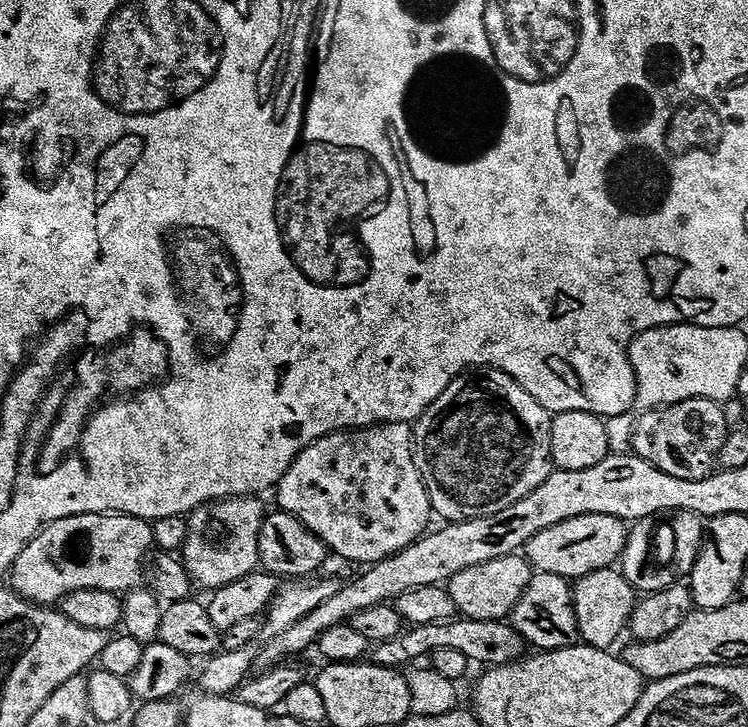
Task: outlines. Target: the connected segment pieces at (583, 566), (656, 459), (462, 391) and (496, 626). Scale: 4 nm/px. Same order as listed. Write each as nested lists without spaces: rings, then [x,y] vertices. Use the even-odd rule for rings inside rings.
[[[590,514],[589,516],[579,516],[578,518],[570,518],[566,522],[558,522],[554,526],[550,526],[546,530],[542,530],[538,534],[534,534],[534,538],[530,538],[527,544],[524,545],[522,552],[526,557],[529,564],[532,565],[536,572],[549,572],[550,574],[558,574],[563,576],[565,580],[569,582],[575,582],[580,579],[581,576],[588,576],[592,572],[597,572],[603,568],[613,567],[617,562],[616,559],[621,559],[623,555],[623,549],[628,541],[629,529],[626,527],[625,521],[614,518],[613,516],[603,516],[602,514]]]
[[[683,400],[677,404],[661,406],[655,410],[641,411],[639,413],[641,416],[637,418],[636,425],[632,428],[631,451],[638,458],[650,462],[650,466],[670,474],[670,478],[705,480],[706,477],[712,475],[718,451],[730,433],[728,420],[720,408],[723,407],[715,400]]]
[[[484,368],[473,371],[471,374],[461,374],[446,386],[446,390],[438,393],[434,403],[429,406],[414,424],[414,443],[412,454],[416,457],[418,474],[428,491],[428,497],[432,503],[433,513],[440,516],[444,522],[459,522],[462,520],[476,520],[479,516],[493,516],[496,512],[506,510],[511,504],[516,504],[522,498],[526,498],[550,475],[550,451],[549,451],[549,427],[550,413],[542,407],[537,400],[510,374],[506,374],[497,368]]]
[[[453,618],[438,624],[418,624],[404,631],[381,639],[371,649],[371,659],[382,668],[400,670],[403,669],[402,666],[407,660],[416,660],[419,656],[424,655],[427,657],[429,654],[446,648],[464,654],[473,665],[484,664],[483,666],[512,664],[515,660],[524,659],[526,655],[526,645],[523,638],[516,633],[516,629],[512,627],[511,623],[504,620]]]

